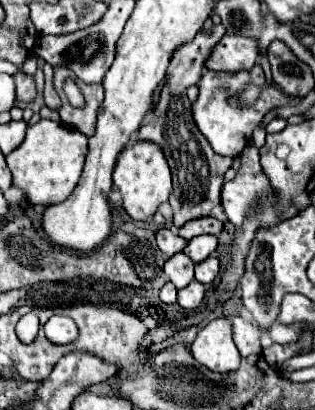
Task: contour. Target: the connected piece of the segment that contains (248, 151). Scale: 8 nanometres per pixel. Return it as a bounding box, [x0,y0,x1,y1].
[221,146,277,226]

